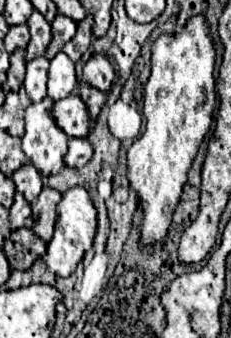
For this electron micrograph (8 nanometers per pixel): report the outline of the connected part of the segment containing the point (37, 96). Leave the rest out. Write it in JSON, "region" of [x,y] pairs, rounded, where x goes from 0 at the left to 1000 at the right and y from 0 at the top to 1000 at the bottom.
{"region":[[[195,169],[117,186],[117,222],[100,251],[143,305],[177,299],[203,281],[203,210],[212,210],[212,180]]]}

